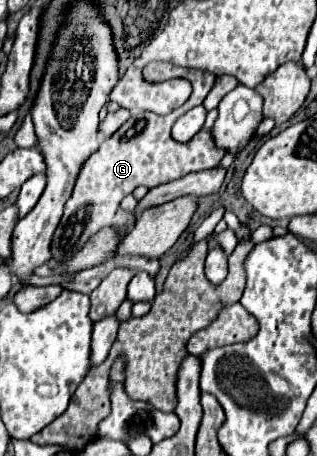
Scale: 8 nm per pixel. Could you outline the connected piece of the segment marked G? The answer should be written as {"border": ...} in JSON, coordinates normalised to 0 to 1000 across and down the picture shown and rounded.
{"border":[[[470,138],[451,154],[451,171],[470,180],[514,180],[524,160],[543,160],[549,171],[587,171],[606,184],[606,206],[580,224],[580,232],[555,237],[549,246],[524,254],[498,254],[486,246],[442,246],[423,250],[391,276],[379,276],[347,303],[334,303],[315,325],[259,360],[252,382],[233,404],[233,421],[221,439],[202,452],[196,482],[170,509],[158,553],[177,575],[215,575],[246,548],[265,544],[265,535],[322,500],[360,500],[385,513],[410,509],[429,491],[429,478],[416,467],[379,465],[379,443],[391,430],[416,425],[423,412],[461,408],[486,412],[505,404],[524,404],[536,395],[574,390],[599,377],[650,373],[688,364],[688,355],[707,346],[713,329],[688,325],[662,285],[631,285],[618,298],[606,298],[593,311],[562,311],[543,303],[543,276],[549,268],[587,250],[618,228],[637,228],[656,197],[675,184],[675,167],[644,154],[599,154],[599,149],[562,149],[536,138]]]}

